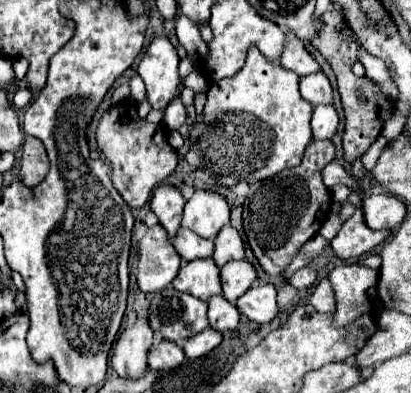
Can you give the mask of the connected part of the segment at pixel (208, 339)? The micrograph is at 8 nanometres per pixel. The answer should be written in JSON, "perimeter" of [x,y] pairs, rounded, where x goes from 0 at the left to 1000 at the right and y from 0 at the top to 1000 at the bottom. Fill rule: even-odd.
{"perimeter":[[[499,837],[499,842],[450,863],[450,873],[440,873],[440,878],[460,913],[484,913],[484,908],[504,903],[513,888],[523,888],[533,873],[538,873],[538,847],[528,847],[518,837]]]}

